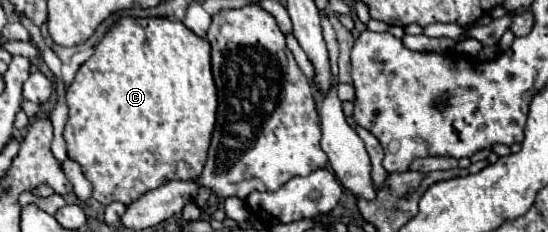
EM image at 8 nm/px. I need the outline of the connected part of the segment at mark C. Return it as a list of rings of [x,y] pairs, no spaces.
[[[119,17],[113,27],[103,35],[103,39],[95,45],[93,55],[79,67],[75,81],[67,87],[67,105],[69,105],[69,121],[65,125],[65,141],[67,141],[67,155],[69,159],[77,161],[85,173],[85,177],[93,183],[93,197],[109,205],[113,201],[121,201],[125,205],[137,201],[147,191],[153,191],[161,185],[165,185],[171,179],[195,179],[201,175],[207,149],[211,143],[211,133],[217,119],[217,91],[211,75],[211,47],[205,39],[197,37],[193,31],[189,31],[181,21],[171,21],[165,17]]]

